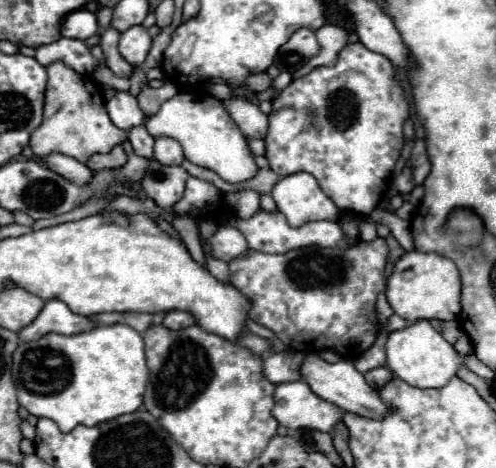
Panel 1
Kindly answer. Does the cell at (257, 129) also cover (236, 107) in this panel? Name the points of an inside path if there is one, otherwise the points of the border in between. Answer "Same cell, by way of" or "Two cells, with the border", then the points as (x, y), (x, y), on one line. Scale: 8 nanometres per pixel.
Same cell, by way of (252, 114)

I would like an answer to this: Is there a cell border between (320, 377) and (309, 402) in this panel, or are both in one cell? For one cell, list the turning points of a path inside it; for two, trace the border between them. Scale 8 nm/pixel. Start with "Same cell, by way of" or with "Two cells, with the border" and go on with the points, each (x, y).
Two cells, with the border (302, 378), (319, 397), (335, 403), (335, 405), (338, 405), (346, 412)

